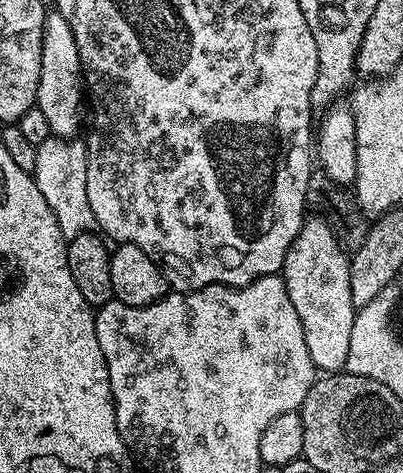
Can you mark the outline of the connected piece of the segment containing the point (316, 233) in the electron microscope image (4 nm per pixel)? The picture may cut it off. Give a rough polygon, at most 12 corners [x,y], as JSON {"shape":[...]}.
{"shape":[[311,215],[281,270],[309,359],[347,363],[348,254]]}

